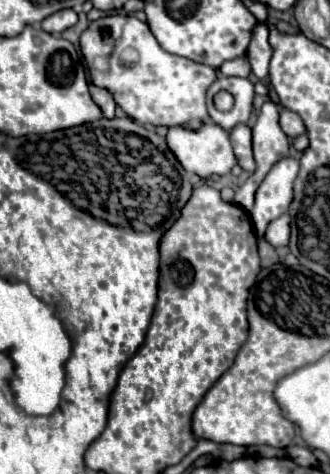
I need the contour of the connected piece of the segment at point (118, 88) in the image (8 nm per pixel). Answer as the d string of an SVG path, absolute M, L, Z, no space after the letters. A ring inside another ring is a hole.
M105 16L99 18L95 22L89 24L89 28L81 34L81 50L85 54L87 66L89 66L89 74L93 84L107 88L115 102L127 112L127 116L131 116L133 120L141 122L141 124L153 124L153 126L189 126L189 128L199 128L201 122L209 120L207 108L205 108L205 92L207 88L217 80L217 70L199 62L193 62L189 58L183 56L175 56L165 52L159 42L155 40L155 36L151 34L149 26L141 20L137 20L135 16ZM127 50L133 50L135 56L129 62L121 60L121 54L125 54Z

